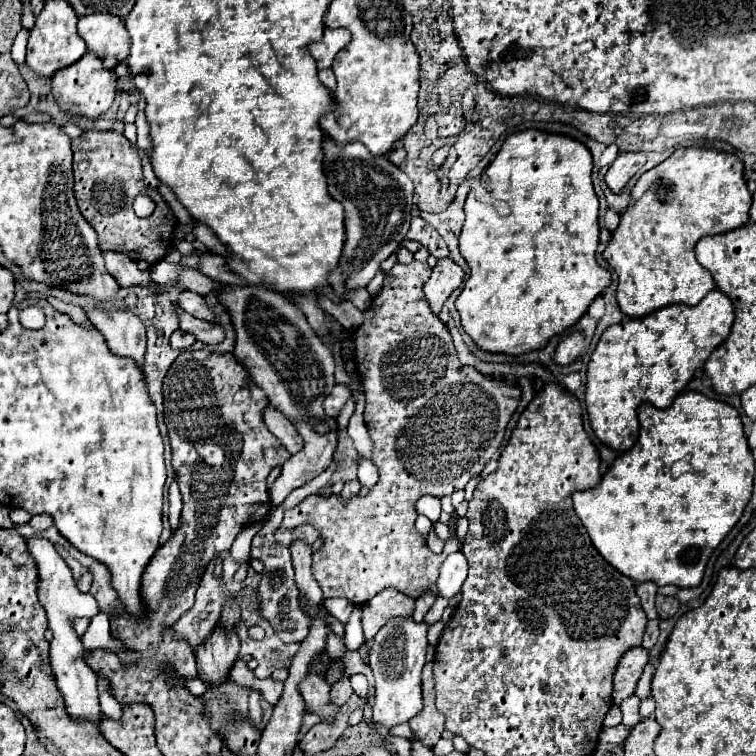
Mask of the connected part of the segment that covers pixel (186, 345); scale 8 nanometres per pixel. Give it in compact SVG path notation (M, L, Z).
M175 331L171 335L171 347L173 349L191 349L191 345L195 343L197 339L191 335L191 333L185 333L185 331Z

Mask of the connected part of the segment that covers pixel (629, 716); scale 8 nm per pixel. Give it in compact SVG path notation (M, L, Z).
M637 695L625 699L619 707L621 707L621 713L623 713L623 725L627 729L631 729L633 725L637 725L641 721L639 717L639 705L641 705L641 699Z

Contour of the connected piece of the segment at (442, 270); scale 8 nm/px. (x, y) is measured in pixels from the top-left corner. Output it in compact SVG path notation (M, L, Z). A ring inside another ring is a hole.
M451 259L437 261L429 281L423 285L425 299L429 301L429 307L435 315L441 311L447 297L463 283L463 277L465 277L465 273L455 261L451 261Z

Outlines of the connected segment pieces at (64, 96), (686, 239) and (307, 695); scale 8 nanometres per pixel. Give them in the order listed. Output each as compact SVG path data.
M87 51L77 63L73 63L73 67L65 67L57 71L57 75L53 75L53 95L59 107L63 107L71 115L85 115L85 117L103 115L111 107L115 91L117 91L115 73L111 69L105 69L103 61L91 51Z
M685 147L677 149L669 159L643 173L633 189L631 205L621 215L621 223L603 253L619 279L619 309L627 317L639 319L673 303L697 305L709 291L715 289L713 277L695 259L693 249L697 241L705 235L719 235L743 227L749 221L749 207L751 193L743 181L743 163L733 153L721 153L711 147Z
M307 673L305 679L299 683L299 691L301 691L301 697L303 697L307 709L311 709L315 715L319 715L327 721L333 721L339 707L331 705L331 701L329 701L329 683L325 681L323 675Z

